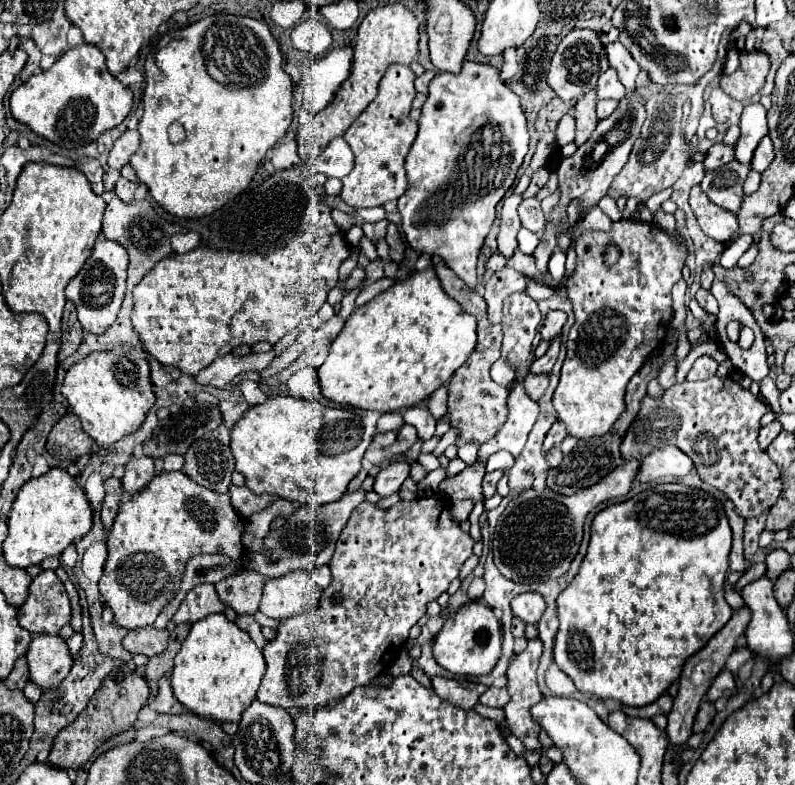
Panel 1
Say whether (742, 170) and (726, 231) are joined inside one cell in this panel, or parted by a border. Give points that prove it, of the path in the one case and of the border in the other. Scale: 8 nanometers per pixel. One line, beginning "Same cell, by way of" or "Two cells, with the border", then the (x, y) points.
Two cells, with the border (700, 183), (702, 191), (705, 192), (711, 202), (714, 202), (722, 209), (736, 213)

